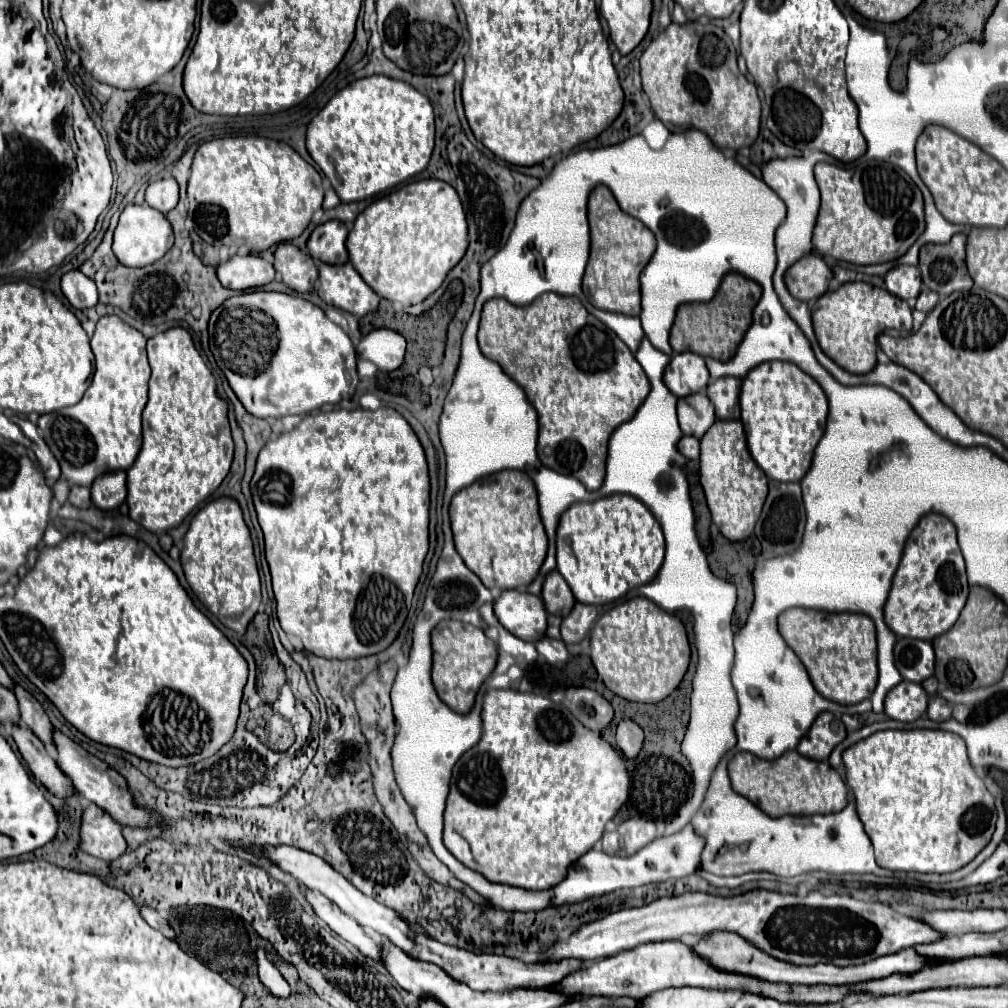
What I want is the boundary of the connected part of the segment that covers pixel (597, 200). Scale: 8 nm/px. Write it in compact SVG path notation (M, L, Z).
M596 186L588 198L588 222L590 222L590 262L584 272L584 292L592 306L610 312L622 312L628 316L640 314L640 270L654 254L654 234L634 216L620 210L616 198L606 186Z

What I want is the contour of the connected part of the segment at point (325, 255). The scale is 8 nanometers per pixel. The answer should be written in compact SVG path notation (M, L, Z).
M330 220L330 222L316 226L308 238L310 256L326 264L348 262L348 250L344 246L346 236L348 236L348 230L338 220Z

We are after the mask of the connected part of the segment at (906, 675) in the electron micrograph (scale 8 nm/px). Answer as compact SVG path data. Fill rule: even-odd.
M898 638L894 644L894 662L904 680L924 682L934 674L934 650L926 640Z

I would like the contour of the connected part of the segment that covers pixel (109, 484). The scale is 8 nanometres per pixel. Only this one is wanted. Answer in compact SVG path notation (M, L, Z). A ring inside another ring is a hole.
M120 470L98 476L98 480L94 480L90 486L90 498L96 508L118 508L126 498L126 472Z

